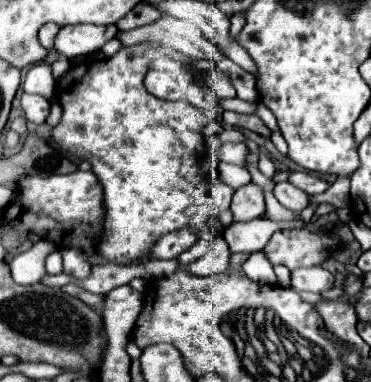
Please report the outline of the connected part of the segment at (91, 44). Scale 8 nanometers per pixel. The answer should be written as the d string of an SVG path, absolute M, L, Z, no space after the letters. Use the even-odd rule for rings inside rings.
M78 24L64 26L56 34L54 50L64 54L66 58L78 58L100 50L110 38L118 32L116 26L94 26L94 24Z

